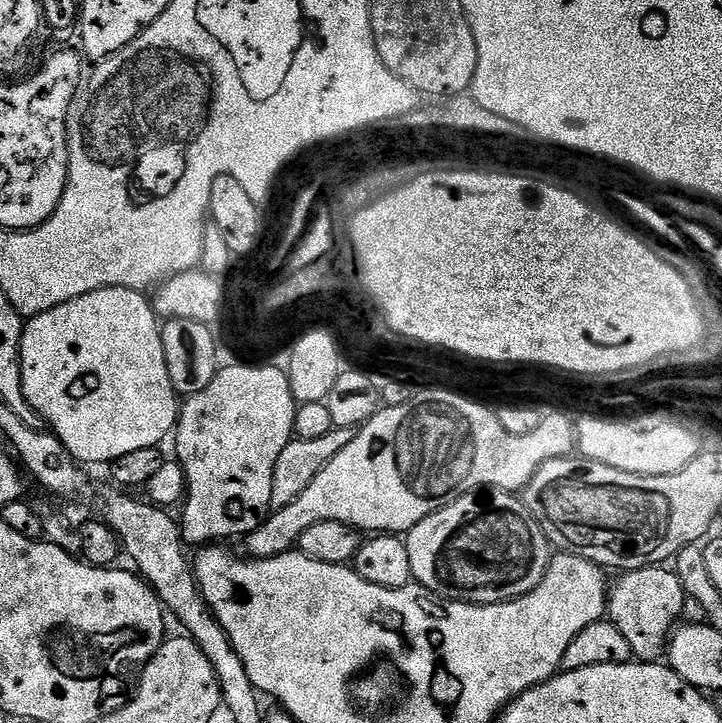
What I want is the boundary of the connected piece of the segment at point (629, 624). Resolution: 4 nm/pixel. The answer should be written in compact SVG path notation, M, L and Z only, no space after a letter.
M668 566L639 568L633 572L624 570L617 576L620 577L608 589L607 619L618 626L618 630L622 630L637 661L645 664L663 661L684 615L684 604L689 598L682 582Z

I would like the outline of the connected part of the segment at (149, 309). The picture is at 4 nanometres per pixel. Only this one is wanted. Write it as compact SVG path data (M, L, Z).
M103 288L90 294L82 294L82 298L74 298L70 302L62 302L62 306L54 306L54 310L46 310L42 314L31 317L24 325L22 342L20 343L20 377L22 390L28 399L28 405L35 410L41 421L45 420L47 427L60 439L62 446L81 465L104 464L111 465L113 460L122 458L122 454L130 454L133 450L146 450L163 445L163 440L169 439L170 433L176 427L178 419L178 397L170 382L170 370L166 370L166 354L162 350L160 337L161 321L150 303L149 297L143 292L135 292L129 288Z

